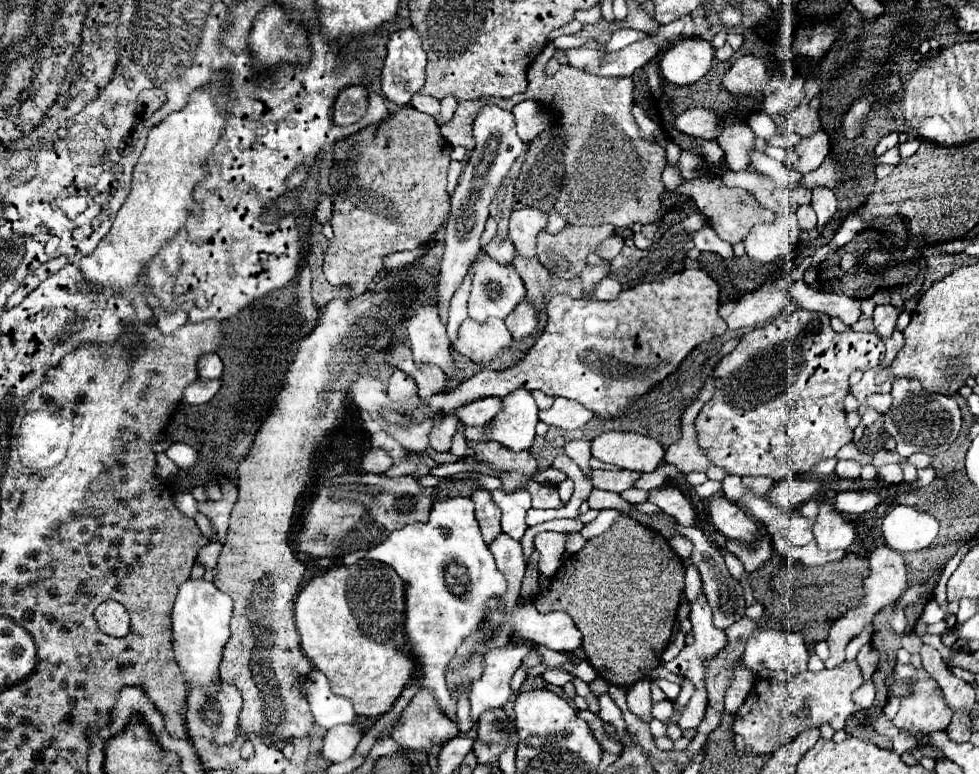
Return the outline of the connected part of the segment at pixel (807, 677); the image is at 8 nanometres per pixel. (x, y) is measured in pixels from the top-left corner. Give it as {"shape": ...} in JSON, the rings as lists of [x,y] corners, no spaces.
{"shape":[[[843,662],[833,670],[801,672],[791,682],[757,680],[745,702],[735,712],[733,732],[743,736],[747,752],[751,754],[773,754],[801,732],[831,724],[833,730],[841,730],[845,720],[857,710],[851,692],[863,684],[861,670],[855,662]]]}

